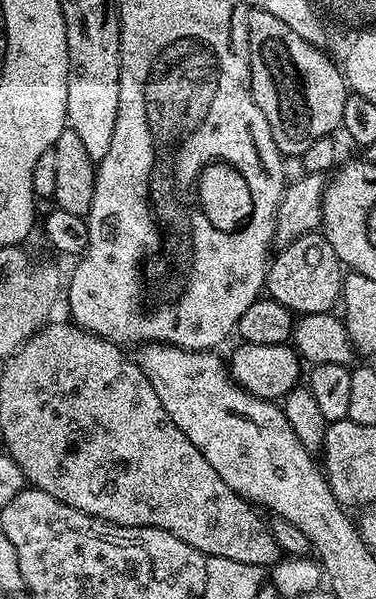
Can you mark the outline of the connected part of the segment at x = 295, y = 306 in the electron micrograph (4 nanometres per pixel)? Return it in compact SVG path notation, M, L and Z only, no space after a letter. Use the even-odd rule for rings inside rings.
M311 231L294 241L287 241L278 254L273 254L266 271L265 292L288 307L295 315L328 313L338 297L342 296L344 266L339 261L332 243L321 232Z

